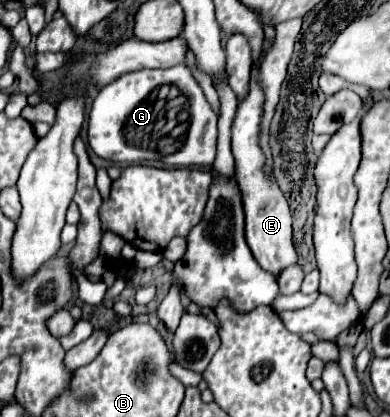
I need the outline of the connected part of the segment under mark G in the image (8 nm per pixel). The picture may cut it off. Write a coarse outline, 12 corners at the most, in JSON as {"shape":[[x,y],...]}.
{"shape":[[188,66],[128,72],[96,96],[106,160],[212,164],[216,120]]}

